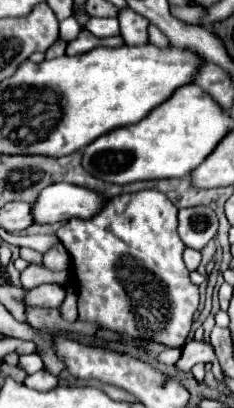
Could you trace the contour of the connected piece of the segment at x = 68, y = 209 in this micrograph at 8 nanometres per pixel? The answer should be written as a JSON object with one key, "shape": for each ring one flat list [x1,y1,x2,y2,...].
{"shape":[[60,182,40,192,30,214,34,224,56,224,70,218,90,218,94,212,100,212,102,204,104,198,100,194]]}

